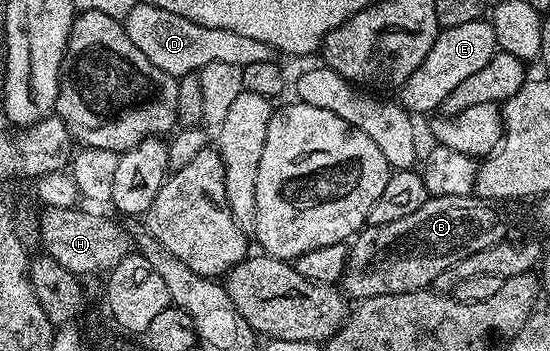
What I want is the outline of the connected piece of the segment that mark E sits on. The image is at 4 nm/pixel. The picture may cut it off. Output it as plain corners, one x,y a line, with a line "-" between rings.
480,19
473,23
461,23
461,27
443,29
437,35
433,47
429,47
429,55
425,55
421,67
417,67
417,71
413,71
413,75
409,75
409,79
398,90
398,104
412,115
434,114
443,101
453,95
453,90
465,79
469,79
469,75
481,71
481,67
485,67
485,63
489,63
496,52
494,28
490,20

